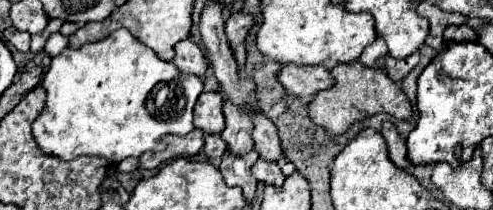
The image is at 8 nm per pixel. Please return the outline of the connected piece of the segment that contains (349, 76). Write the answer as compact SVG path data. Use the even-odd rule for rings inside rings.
M354 61L348 65L338 63L330 73L336 83L324 91L318 91L308 105L308 117L314 119L314 123L318 123L320 127L326 127L328 131L334 131L334 133L344 133L354 121L360 121L364 117L370 117L382 111L394 115L396 119L412 117L412 105L408 103L408 97L404 95L400 85L392 81L382 69L366 67ZM356 111L362 111L362 113L356 113Z

